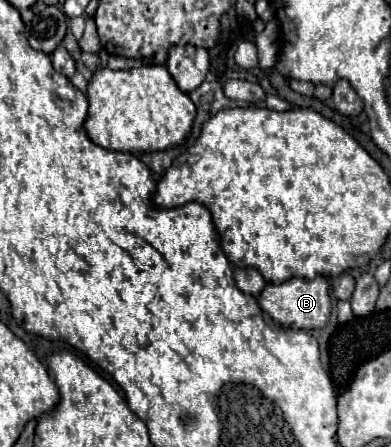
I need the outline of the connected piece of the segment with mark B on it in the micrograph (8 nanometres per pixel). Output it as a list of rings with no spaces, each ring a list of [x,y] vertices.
[[[316,276],[312,280],[306,278],[292,278],[282,284],[266,284],[262,294],[258,296],[260,308],[278,324],[300,328],[300,330],[316,330],[324,328],[330,316],[330,294],[328,294],[328,282],[324,276]]]

